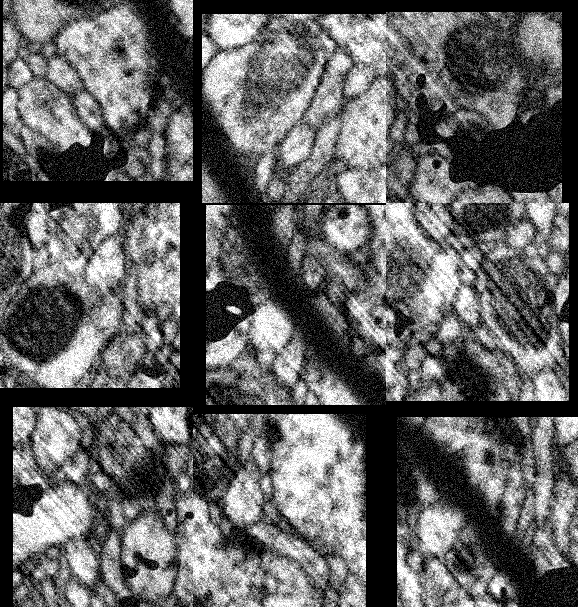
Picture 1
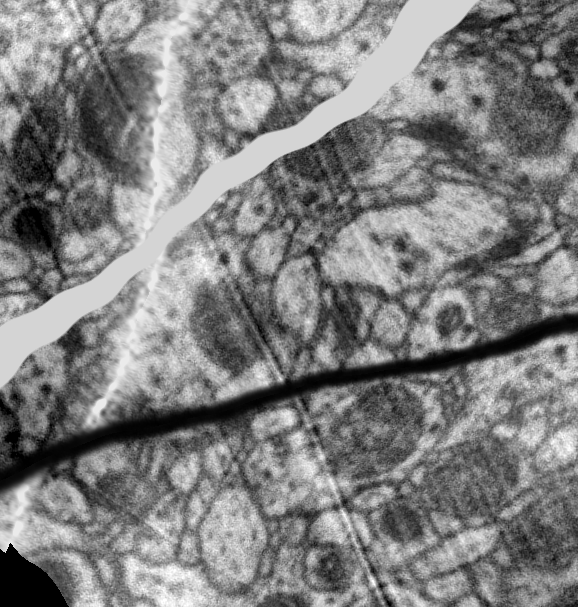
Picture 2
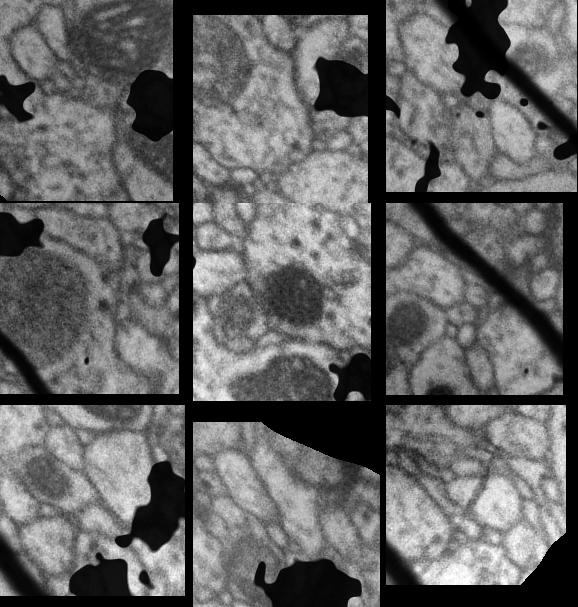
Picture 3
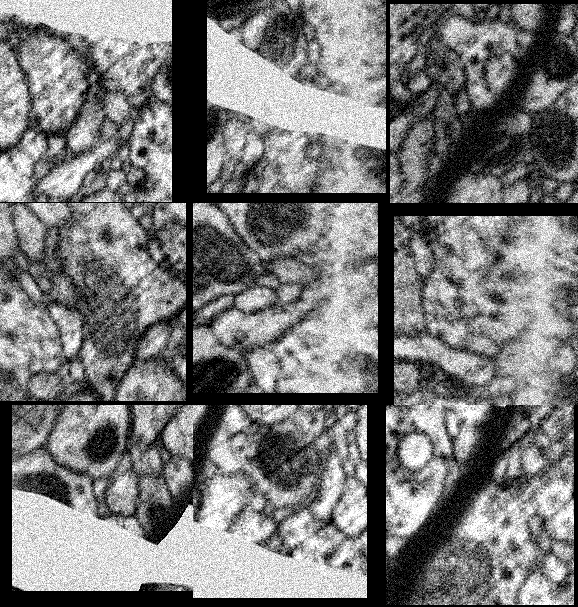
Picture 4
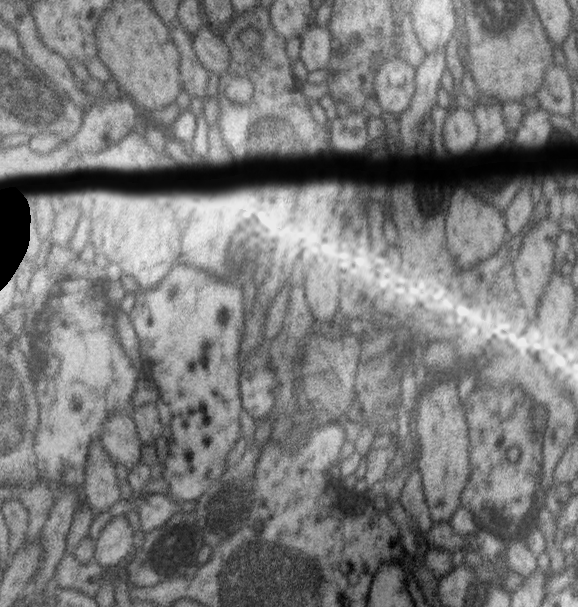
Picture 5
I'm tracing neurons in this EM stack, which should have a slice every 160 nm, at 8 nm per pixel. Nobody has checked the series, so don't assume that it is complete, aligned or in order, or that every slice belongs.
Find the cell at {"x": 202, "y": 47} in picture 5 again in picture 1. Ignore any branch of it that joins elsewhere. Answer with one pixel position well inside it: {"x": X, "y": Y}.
{"x": 294, "y": 148}

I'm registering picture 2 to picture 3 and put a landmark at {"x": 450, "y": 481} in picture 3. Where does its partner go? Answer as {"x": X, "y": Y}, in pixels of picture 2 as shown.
{"x": 105, "y": 465}

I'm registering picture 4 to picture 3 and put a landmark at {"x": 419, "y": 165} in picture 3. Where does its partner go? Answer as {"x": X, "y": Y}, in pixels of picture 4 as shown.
{"x": 91, "y": 61}

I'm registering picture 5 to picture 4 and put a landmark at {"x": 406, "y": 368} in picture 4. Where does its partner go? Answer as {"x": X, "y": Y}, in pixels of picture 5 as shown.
{"x": 11, "y": 508}

